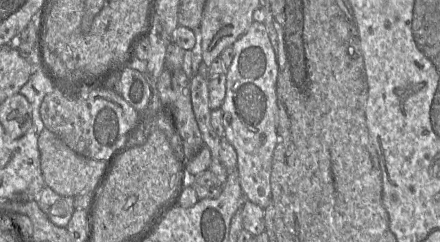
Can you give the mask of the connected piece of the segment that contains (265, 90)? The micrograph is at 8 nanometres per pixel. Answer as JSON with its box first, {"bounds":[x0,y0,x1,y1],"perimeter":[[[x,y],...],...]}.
{"bounds":[221,21,278,209],"perimeter":[[[254,21],[232,45],[234,58],[226,73],[226,94],[221,105],[225,137],[237,153],[237,170],[245,198],[265,209],[272,203],[271,172],[277,144],[278,125],[278,62],[264,23]]]}

